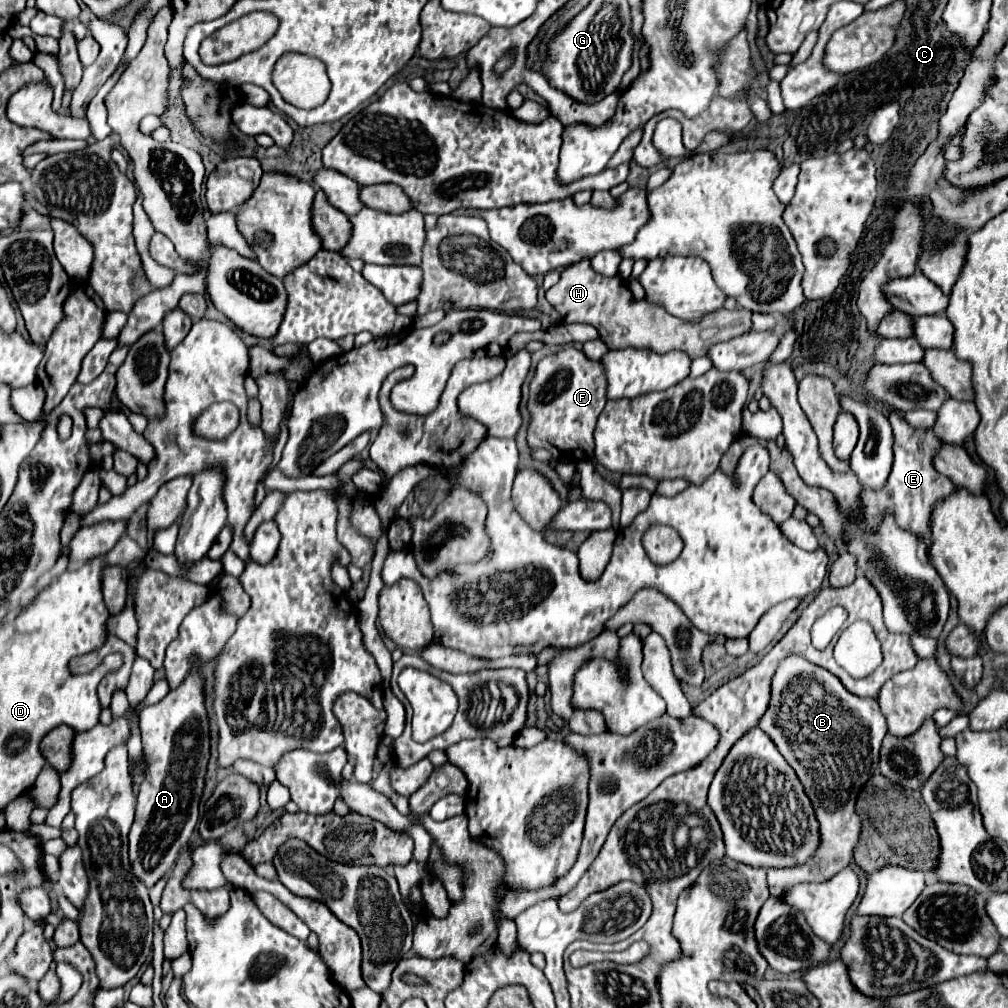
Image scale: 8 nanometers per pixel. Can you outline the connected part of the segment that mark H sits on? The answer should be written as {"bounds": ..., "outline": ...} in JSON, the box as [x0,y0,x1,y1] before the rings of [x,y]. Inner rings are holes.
{"bounds":[547,260,753,358],"outline":[[[581,260],[573,266],[567,266],[561,272],[561,278],[555,286],[547,290],[547,302],[559,312],[561,320],[567,324],[587,322],[597,328],[599,338],[605,342],[609,350],[619,348],[647,348],[653,352],[669,352],[681,350],[689,358],[707,356],[707,350],[713,342],[721,342],[721,338],[733,338],[735,332],[743,334],[753,328],[751,312],[745,308],[735,310],[715,310],[701,318],[701,322],[687,322],[673,314],[669,314],[661,304],[649,300],[635,300],[627,284],[621,276],[603,276],[591,268],[589,260]],[[735,320],[739,326],[735,328]]]}

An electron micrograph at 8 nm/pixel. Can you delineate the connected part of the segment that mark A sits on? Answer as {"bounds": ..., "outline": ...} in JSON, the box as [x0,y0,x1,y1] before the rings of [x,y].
{"bounds":[129,670,209,888],"outline":[[[193,670],[179,688],[171,690],[161,702],[153,706],[145,706],[139,712],[139,728],[143,736],[143,750],[149,760],[145,782],[137,794],[137,812],[135,822],[129,832],[129,864],[133,874],[143,880],[147,888],[153,888],[157,880],[161,880],[177,860],[181,846],[191,838],[197,818],[199,818],[199,798],[203,794],[205,772],[209,762],[209,726],[207,726],[207,710],[203,706],[203,682],[199,678],[199,670]]]}

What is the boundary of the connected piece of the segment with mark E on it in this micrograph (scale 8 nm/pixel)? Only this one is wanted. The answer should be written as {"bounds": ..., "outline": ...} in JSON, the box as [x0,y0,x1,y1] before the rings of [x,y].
{"bounds":[861,414,955,544],"outline":[[[901,414],[889,416],[889,422],[891,422],[891,428],[893,428],[893,436],[895,436],[893,470],[891,470],[887,484],[881,490],[875,490],[875,492],[863,490],[861,492],[861,500],[865,504],[867,526],[873,530],[879,524],[883,510],[891,510],[901,528],[917,532],[923,538],[923,542],[929,544],[931,508],[939,498],[945,498],[947,494],[951,494],[955,490],[953,482],[947,476],[939,474],[931,464],[931,458],[937,454],[941,440],[937,440],[933,432],[917,432],[915,428],[909,428],[907,422],[901,418]]]}

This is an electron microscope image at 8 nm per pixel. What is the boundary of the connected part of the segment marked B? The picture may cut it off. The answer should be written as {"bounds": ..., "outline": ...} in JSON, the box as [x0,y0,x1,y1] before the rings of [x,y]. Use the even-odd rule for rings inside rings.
{"bounds":[759,656,887,896],"outline":[[[789,656],[771,678],[771,700],[759,720],[759,728],[797,772],[815,808],[821,836],[817,852],[805,864],[767,870],[769,892],[779,896],[791,884],[825,882],[853,860],[853,848],[861,830],[855,800],[861,786],[879,770],[879,746],[887,724],[875,698],[855,696],[829,670],[801,656]]]}

